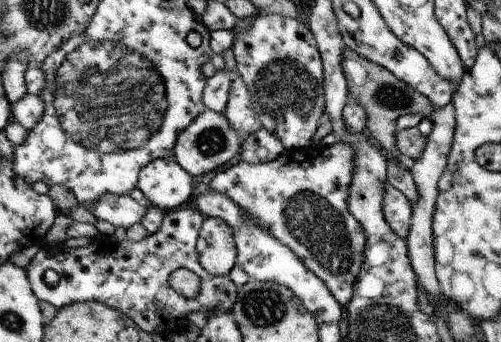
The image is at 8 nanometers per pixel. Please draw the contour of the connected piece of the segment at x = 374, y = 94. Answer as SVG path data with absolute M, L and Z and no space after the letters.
M348 47L344 49L342 69L349 85L349 100L362 105L366 110L366 127L370 131L370 135L378 141L380 151L391 157L396 157L406 169L410 170L414 165L414 160L402 155L395 147L397 120L400 115L407 113L420 113L423 118L430 118L435 109L430 98L420 95L418 91L414 91L412 87L392 75L390 71L368 61Z

